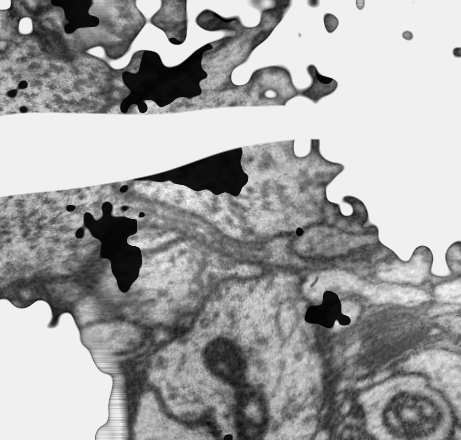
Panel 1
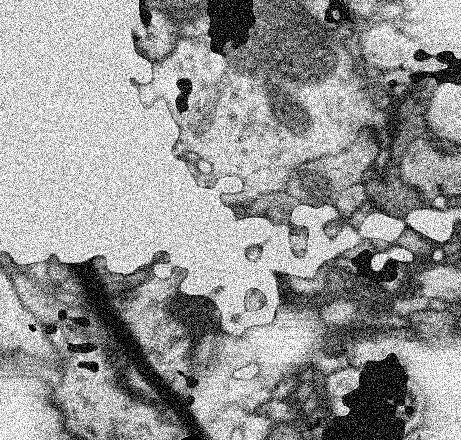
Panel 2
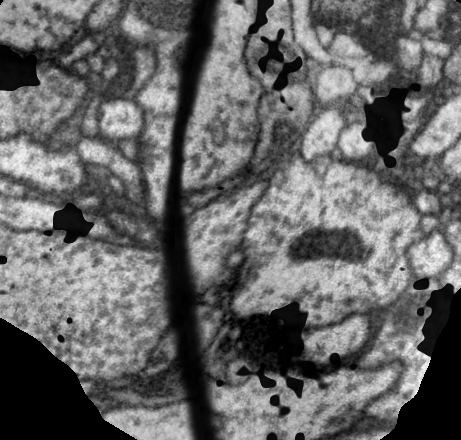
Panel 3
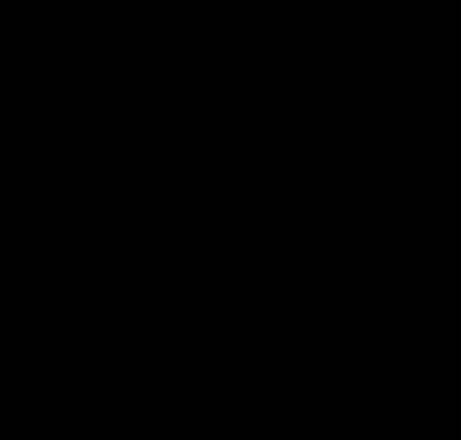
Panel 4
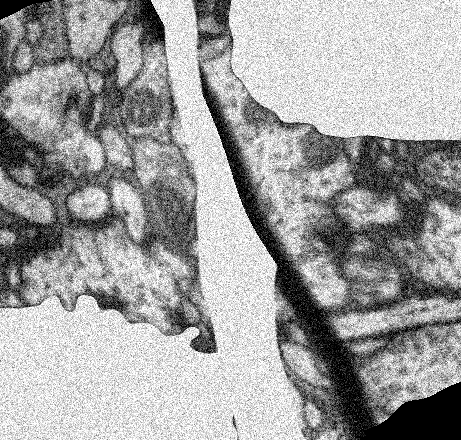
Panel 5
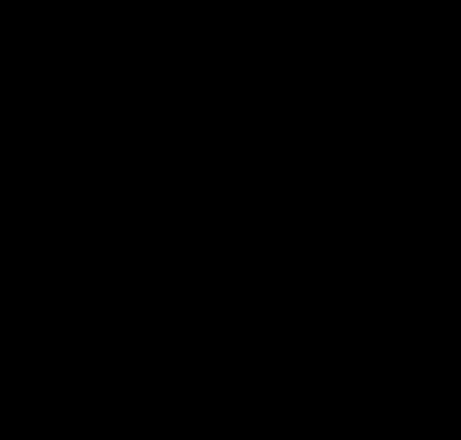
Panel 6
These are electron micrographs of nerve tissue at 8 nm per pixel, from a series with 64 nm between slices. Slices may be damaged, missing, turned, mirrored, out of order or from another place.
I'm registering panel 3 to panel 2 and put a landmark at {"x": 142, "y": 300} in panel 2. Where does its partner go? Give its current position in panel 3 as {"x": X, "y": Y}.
{"x": 260, "y": 271}

